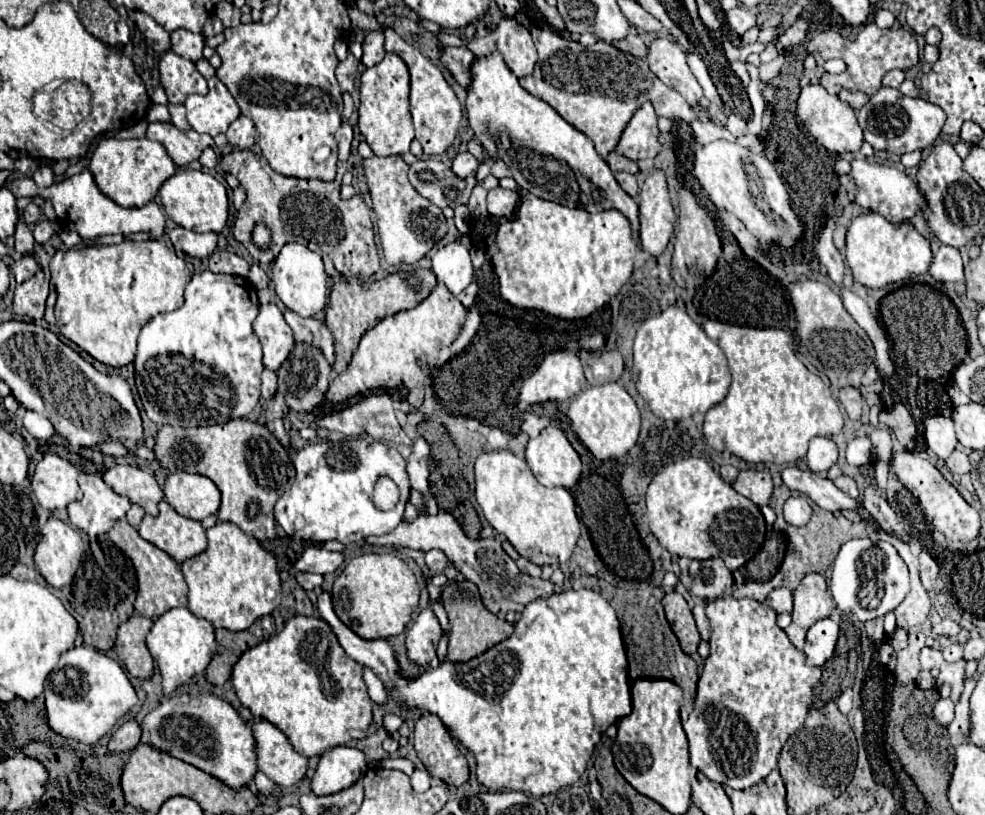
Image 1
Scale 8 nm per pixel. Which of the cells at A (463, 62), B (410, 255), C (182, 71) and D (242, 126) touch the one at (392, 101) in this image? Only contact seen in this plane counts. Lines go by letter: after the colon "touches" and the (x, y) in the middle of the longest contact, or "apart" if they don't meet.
A: apart
B: touches (388, 156)
C: apart
D: apart

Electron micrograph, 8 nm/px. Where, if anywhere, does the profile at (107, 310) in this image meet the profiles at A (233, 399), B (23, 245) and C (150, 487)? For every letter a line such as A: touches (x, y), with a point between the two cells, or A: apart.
A: touches (157, 314)
B: apart
C: apart

